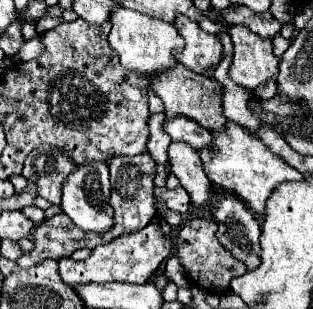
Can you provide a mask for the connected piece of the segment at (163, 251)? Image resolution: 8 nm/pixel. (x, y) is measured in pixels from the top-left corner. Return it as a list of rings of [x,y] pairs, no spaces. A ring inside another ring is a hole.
[[[157,216],[151,224],[147,224],[143,230],[119,236],[107,244],[101,244],[93,250],[93,254],[87,260],[73,260],[63,258],[59,260],[59,274],[61,280],[69,286],[75,284],[103,284],[103,282],[133,282],[133,284],[145,284],[149,276],[159,268],[159,264],[173,252],[173,238],[171,238],[171,226]]]

